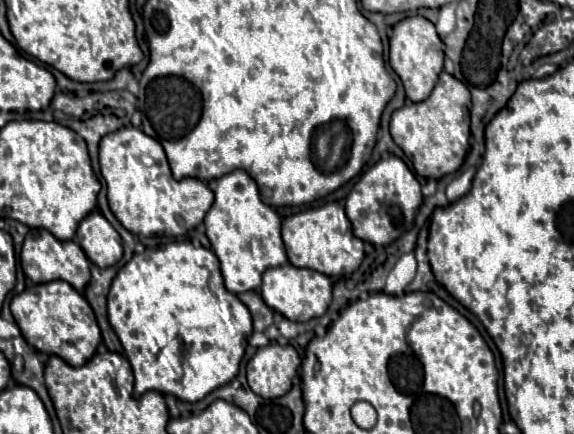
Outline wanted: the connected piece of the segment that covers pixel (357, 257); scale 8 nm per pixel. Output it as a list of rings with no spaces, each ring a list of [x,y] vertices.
[[[338,203],[308,207],[282,223],[282,239],[286,243],[288,261],[300,269],[312,269],[326,277],[354,273],[364,259],[364,245],[352,233],[352,225]]]

